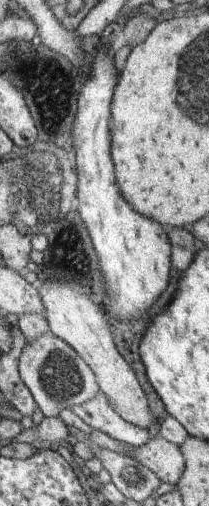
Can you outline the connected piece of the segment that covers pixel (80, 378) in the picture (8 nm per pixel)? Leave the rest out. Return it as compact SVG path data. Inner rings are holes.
M53 333L40 336L35 342L27 341L19 359L19 374L45 417L57 417L62 409L87 402L100 391L90 366L73 347Z

